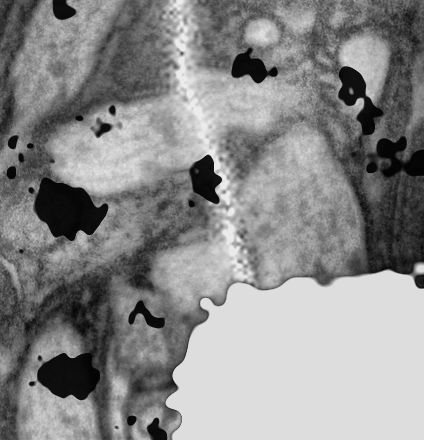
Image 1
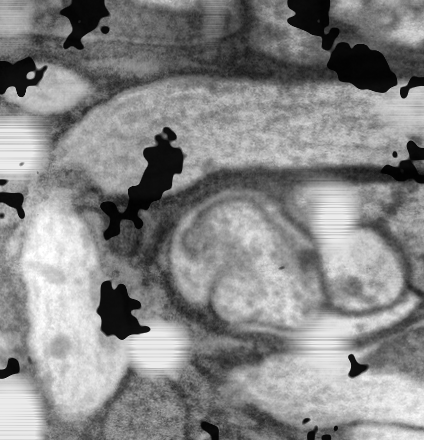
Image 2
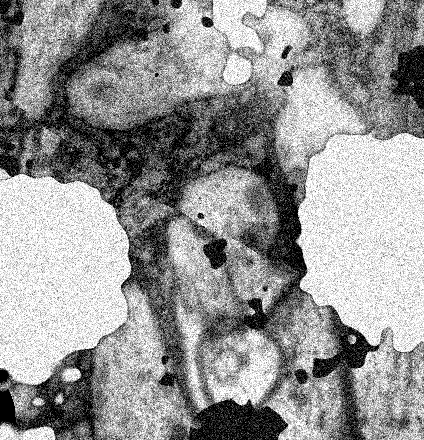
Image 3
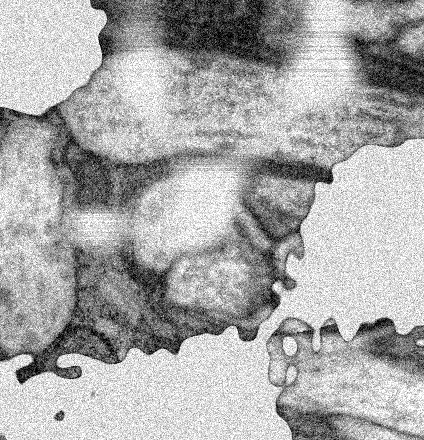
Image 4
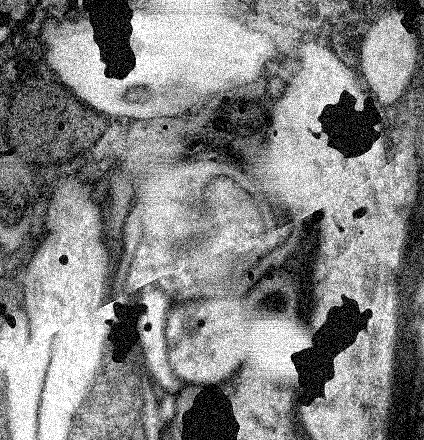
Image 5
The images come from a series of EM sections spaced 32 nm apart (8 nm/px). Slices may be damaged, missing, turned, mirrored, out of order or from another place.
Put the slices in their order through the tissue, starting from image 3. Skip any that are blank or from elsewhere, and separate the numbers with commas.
3, 1, 4, 2, 5

